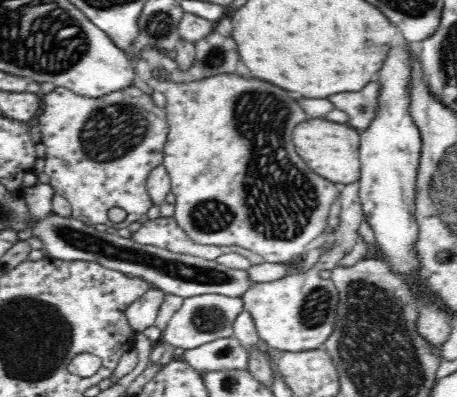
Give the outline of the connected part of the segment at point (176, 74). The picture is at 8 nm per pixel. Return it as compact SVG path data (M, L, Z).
M216 31L195 43L196 53L193 65L181 71L177 62L166 53L160 59L160 68L169 72L172 83L193 83L212 75L233 73L239 63L239 53L233 49L233 40Z

